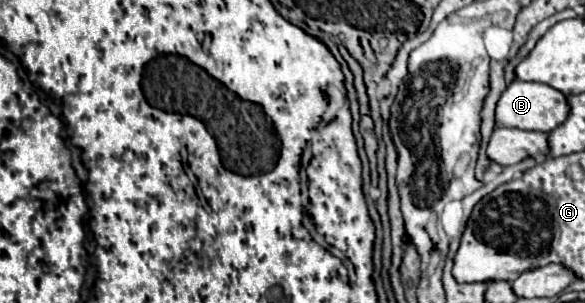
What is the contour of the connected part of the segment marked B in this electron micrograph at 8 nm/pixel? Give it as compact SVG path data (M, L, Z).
M513 81L501 93L495 105L495 127L515 127L525 131L539 131L549 133L559 123L567 119L567 99L559 91L551 91L551 87L543 83L529 83L529 81Z

